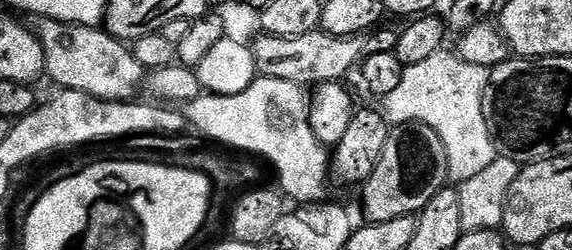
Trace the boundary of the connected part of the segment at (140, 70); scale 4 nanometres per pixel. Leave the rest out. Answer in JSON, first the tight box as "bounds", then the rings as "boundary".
{"bounds":[34,16,146,100],"boundary":[[[45,16],[35,21],[34,31],[42,42],[47,79],[70,92],[85,92],[99,100],[137,99],[136,91],[146,80],[146,70],[125,41],[115,40],[103,27],[67,24]]]}

